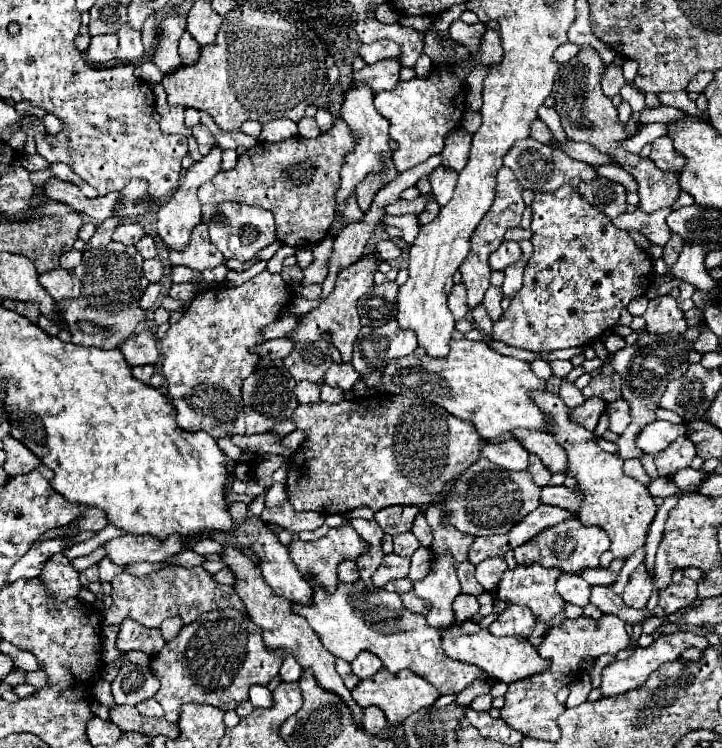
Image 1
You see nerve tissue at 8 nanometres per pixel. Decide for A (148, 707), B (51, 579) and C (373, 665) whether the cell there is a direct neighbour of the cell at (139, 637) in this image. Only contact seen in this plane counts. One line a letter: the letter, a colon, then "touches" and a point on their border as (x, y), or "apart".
A: apart
B: apart
C: apart

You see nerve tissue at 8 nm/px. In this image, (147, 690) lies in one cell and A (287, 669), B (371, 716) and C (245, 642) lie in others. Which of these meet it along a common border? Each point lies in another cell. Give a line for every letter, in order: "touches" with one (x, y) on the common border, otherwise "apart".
A: apart
B: apart
C: touches (158, 680)

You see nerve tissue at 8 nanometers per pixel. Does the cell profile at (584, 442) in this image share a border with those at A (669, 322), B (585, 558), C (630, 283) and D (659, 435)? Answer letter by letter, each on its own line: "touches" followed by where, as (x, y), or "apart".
A: apart
B: touches (596, 527)
C: apart
D: apart

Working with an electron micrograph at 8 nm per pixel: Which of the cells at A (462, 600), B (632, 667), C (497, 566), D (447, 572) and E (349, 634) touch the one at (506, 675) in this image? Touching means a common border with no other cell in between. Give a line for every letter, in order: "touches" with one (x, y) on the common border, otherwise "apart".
A: touches (466, 620)
B: apart
C: apart
D: touches (450, 628)
E: touches (457, 659)

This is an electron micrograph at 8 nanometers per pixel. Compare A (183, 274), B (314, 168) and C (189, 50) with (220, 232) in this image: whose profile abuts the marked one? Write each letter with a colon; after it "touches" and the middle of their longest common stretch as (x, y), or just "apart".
A: apart
B: touches (250, 205)
C: apart

